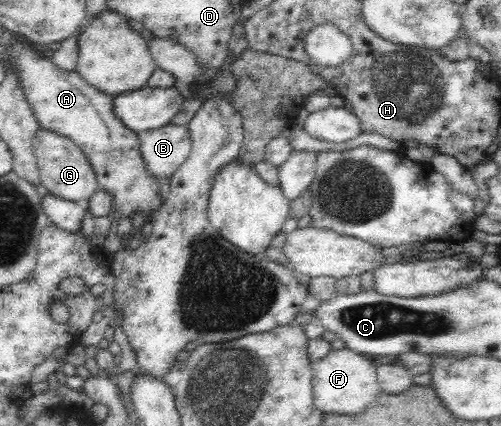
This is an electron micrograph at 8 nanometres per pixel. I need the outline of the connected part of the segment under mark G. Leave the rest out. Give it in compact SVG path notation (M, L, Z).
M40 128L33 136L33 153L40 171L40 182L54 196L85 203L87 198L90 198L99 188L90 161L80 147L67 136L60 136L57 132Z

